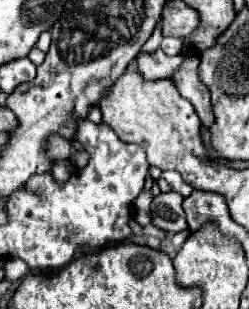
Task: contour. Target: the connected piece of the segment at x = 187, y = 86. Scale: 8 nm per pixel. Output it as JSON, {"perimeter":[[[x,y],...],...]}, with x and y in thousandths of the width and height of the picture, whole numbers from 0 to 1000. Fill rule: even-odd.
{"perimeter":[[[739,172],[739,178],[747,178],[747,197],[715,223],[715,236],[707,236],[715,249],[699,256],[699,269],[723,294],[723,307],[747,314],[779,340],[811,405],[827,417],[843,417],[859,398],[859,366],[851,366],[851,340],[843,340],[843,301],[795,249],[795,197],[803,191],[779,172]]]}

